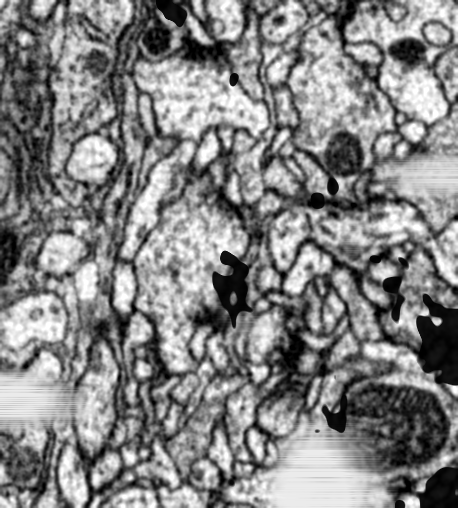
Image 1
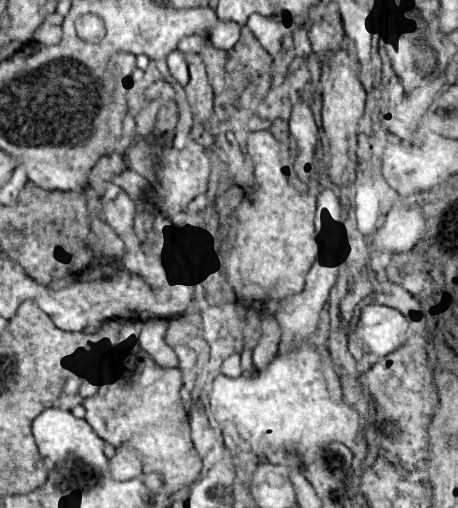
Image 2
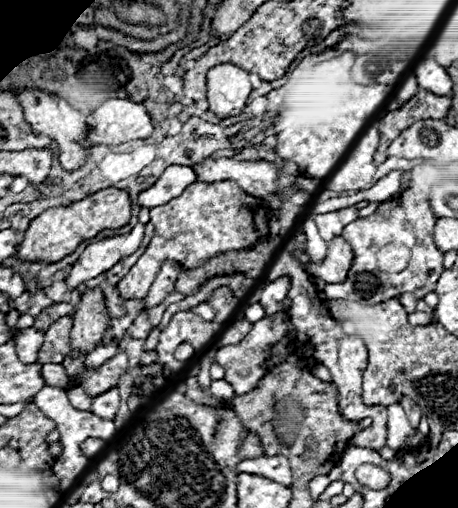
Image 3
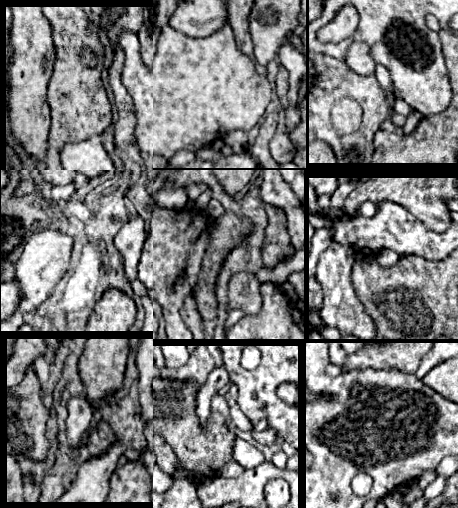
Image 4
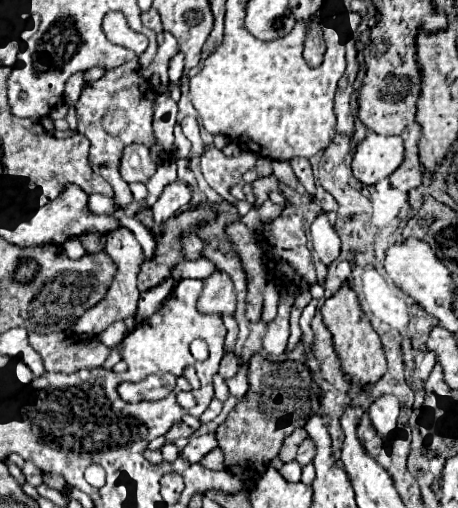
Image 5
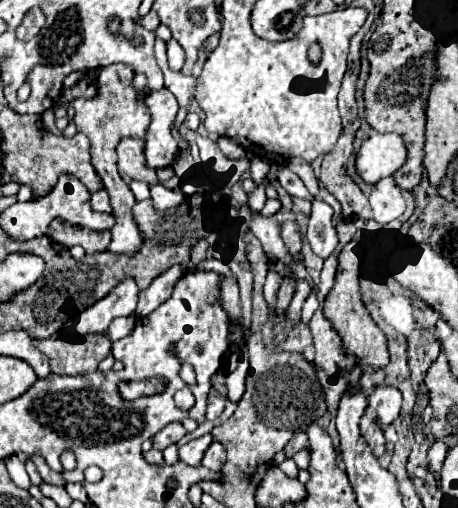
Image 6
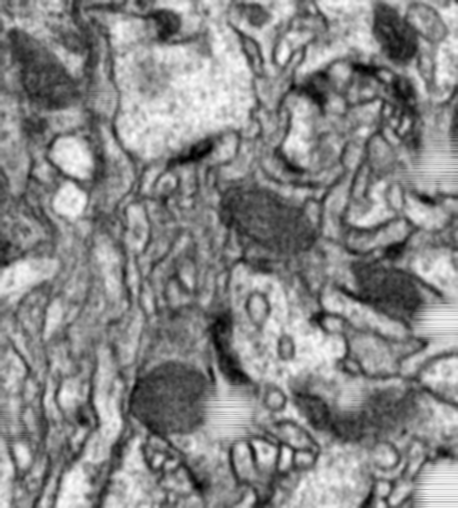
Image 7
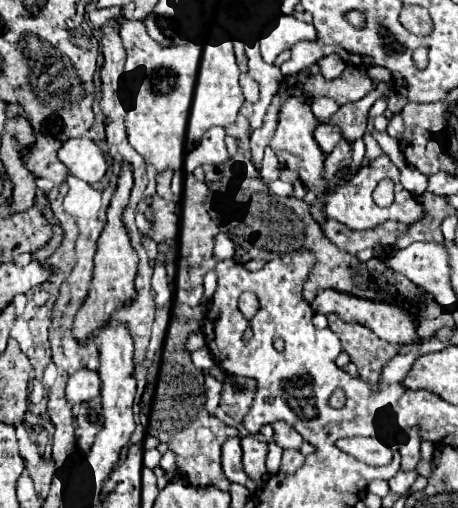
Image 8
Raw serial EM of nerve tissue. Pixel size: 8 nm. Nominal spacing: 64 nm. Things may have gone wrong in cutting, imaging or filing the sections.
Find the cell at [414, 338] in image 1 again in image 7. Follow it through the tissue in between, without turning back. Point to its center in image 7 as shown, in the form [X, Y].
[284, 232]

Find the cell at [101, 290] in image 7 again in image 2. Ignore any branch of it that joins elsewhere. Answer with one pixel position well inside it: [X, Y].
[342, 97]

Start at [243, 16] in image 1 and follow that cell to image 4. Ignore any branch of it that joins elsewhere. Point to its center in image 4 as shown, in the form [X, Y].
[204, 14]

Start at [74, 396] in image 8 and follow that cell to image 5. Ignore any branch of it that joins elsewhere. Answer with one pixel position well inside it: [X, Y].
[383, 412]

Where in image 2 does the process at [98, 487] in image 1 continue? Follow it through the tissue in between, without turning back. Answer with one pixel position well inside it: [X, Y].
[325, 34]

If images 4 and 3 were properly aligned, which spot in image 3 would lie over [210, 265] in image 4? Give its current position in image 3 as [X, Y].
[219, 255]

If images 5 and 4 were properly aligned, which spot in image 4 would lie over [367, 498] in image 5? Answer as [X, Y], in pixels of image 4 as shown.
[96, 491]

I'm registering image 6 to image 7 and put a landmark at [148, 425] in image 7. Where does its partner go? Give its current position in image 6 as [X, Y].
[309, 425]

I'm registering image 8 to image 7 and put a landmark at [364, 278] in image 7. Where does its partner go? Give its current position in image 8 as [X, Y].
[356, 277]

